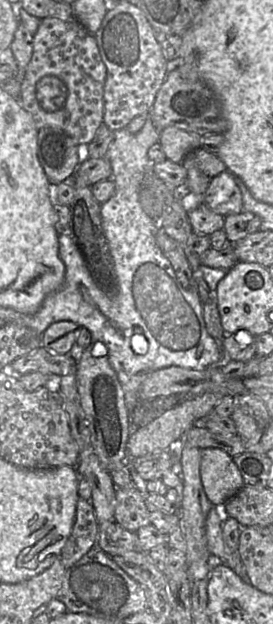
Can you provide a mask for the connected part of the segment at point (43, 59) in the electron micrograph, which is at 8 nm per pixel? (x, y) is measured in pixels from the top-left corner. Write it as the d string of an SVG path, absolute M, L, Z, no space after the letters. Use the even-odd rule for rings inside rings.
M75 16L68 20L56 17L43 18L33 36L33 54L21 85L20 103L33 118L38 130L60 129L84 149L103 124L105 79L106 66L102 61L95 37Z

